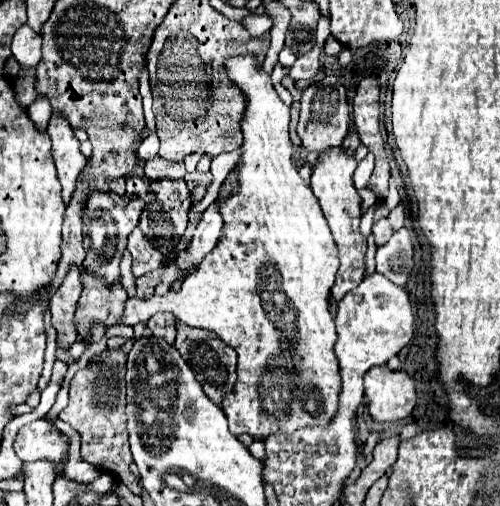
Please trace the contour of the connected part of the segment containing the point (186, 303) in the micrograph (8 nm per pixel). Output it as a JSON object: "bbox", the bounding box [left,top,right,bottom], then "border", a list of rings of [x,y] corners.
{"bbox":[123,54,341,438],"border":[[[255,54],[231,56],[223,62],[223,66],[229,80],[245,94],[247,106],[239,122],[243,132],[241,156],[235,166],[239,188],[219,206],[225,222],[219,242],[211,254],[201,260],[199,270],[183,280],[179,290],[169,290],[163,296],[151,296],[147,300],[127,300],[123,320],[133,326],[147,322],[157,312],[171,312],[189,326],[215,332],[225,344],[235,348],[239,356],[237,382],[221,400],[221,408],[229,420],[231,434],[265,438],[273,432],[289,434],[305,424],[327,424],[327,420],[333,418],[333,412],[337,412],[341,376],[333,352],[337,334],[327,294],[333,286],[339,260],[337,246],[333,244],[317,198],[293,164],[289,106],[285,106],[277,96],[271,76],[263,72],[263,66]]]}

